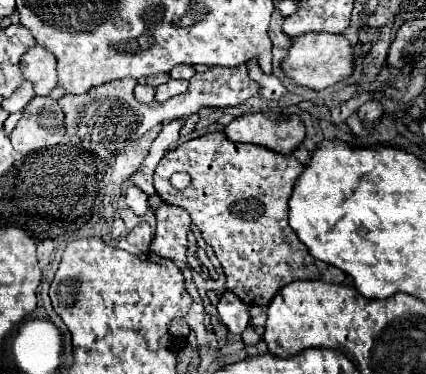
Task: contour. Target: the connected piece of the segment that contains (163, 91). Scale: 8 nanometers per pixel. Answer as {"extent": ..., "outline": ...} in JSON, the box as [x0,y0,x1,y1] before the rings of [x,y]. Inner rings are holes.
{"extent":[156,79,188,97],"outline":[[[170,79],[168,83],[164,83],[156,89],[156,97],[174,97],[174,95],[182,95],[184,91],[188,91],[188,81]]]}

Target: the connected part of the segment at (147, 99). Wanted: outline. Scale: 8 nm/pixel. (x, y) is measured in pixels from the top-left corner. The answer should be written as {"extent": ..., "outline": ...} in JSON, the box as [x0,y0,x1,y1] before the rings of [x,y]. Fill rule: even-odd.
{"extent":[134,85,154,103],"outline":[[[136,85],[134,97],[140,103],[152,103],[154,101],[154,87],[150,87],[150,85]]]}

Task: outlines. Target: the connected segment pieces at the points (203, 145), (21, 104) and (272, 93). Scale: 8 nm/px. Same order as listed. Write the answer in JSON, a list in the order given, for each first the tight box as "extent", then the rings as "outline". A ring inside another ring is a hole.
[{"extent":[154,133,346,305],"outline":[[[208,133],[204,137],[190,139],[178,149],[166,153],[156,167],[154,187],[164,203],[178,205],[190,213],[192,223],[200,229],[202,239],[214,249],[224,269],[226,289],[238,295],[246,305],[268,305],[272,297],[292,281],[318,279],[326,283],[342,283],[342,279],[346,277],[344,271],[314,259],[306,245],[288,225],[288,199],[302,169],[304,165],[294,155],[280,155],[270,149],[248,143],[232,143],[222,133]],[[176,171],[192,173],[192,183],[184,191],[176,191],[170,185],[170,175]]]},{"extent":[2,81,36,113],"outline":[[[24,81],[24,83],[18,87],[16,93],[12,93],[10,97],[6,97],[6,99],[2,101],[2,109],[6,109],[8,113],[20,111],[20,109],[24,109],[24,107],[32,101],[32,97],[36,97],[34,85],[32,85],[30,81]]]},{"extent":[248,61,288,101],"outline":[[[248,61],[248,67],[250,67],[250,77],[262,87],[260,89],[260,97],[276,101],[276,99],[280,99],[280,97],[284,97],[288,93],[280,79],[270,79],[266,73],[260,71],[258,61]]]}]

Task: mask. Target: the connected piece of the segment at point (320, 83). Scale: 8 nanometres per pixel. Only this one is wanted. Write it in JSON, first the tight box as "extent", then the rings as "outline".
{"extent":[282,33,356,91],"outline":[[[308,33],[308,35],[292,39],[292,47],[288,49],[288,55],[282,67],[286,75],[292,77],[298,85],[306,85],[310,89],[320,91],[348,79],[354,73],[354,61],[356,61],[356,51],[344,35]]]}

